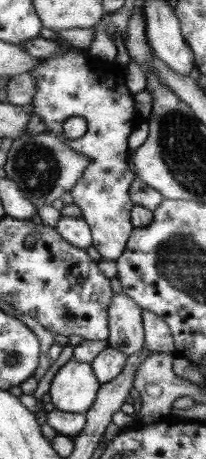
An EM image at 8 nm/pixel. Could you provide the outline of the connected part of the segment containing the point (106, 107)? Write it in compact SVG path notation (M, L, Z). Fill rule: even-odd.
M70 46L64 47L64 51L58 53L58 55L41 60L39 66L29 70L34 80L37 80L38 90L28 109L32 109L33 112L42 117L43 123L47 123L49 132L55 134L57 139L85 155L90 161L78 184L70 193L74 203L83 212L82 218L89 224L92 233L92 246L100 253L103 260L113 262L123 255L129 236L132 235L135 228L131 216L132 209L135 206L135 202L131 198L131 187L133 180L137 177L134 173L131 173L128 166L131 155L128 137L131 135L131 131L139 125L139 121L137 121L137 115L135 115L136 103L133 103L133 95L129 93L129 89L125 85L125 69L126 67L113 61L101 63L99 71L95 71L89 65L89 59ZM70 117L83 117L87 121L87 131L83 137L67 139L67 135L63 131L63 123Z

